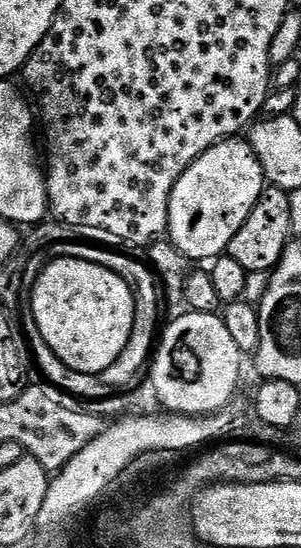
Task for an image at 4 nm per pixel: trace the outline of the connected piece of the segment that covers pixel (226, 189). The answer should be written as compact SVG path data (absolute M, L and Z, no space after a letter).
M250 140L218 141L186 169L173 187L167 224L171 244L181 250L191 263L207 263L224 256L233 235L237 235L245 219L249 219L264 188L263 168Z

